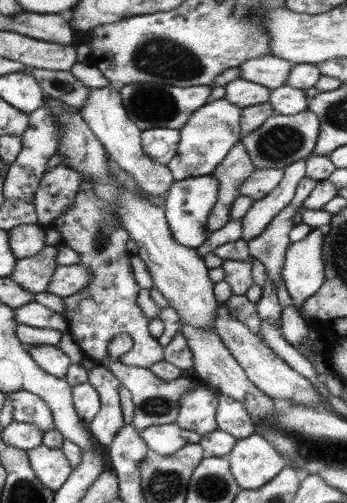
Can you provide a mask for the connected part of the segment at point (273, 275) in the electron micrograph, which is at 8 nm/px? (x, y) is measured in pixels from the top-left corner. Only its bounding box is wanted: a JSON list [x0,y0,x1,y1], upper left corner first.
[246,178,317,289]

